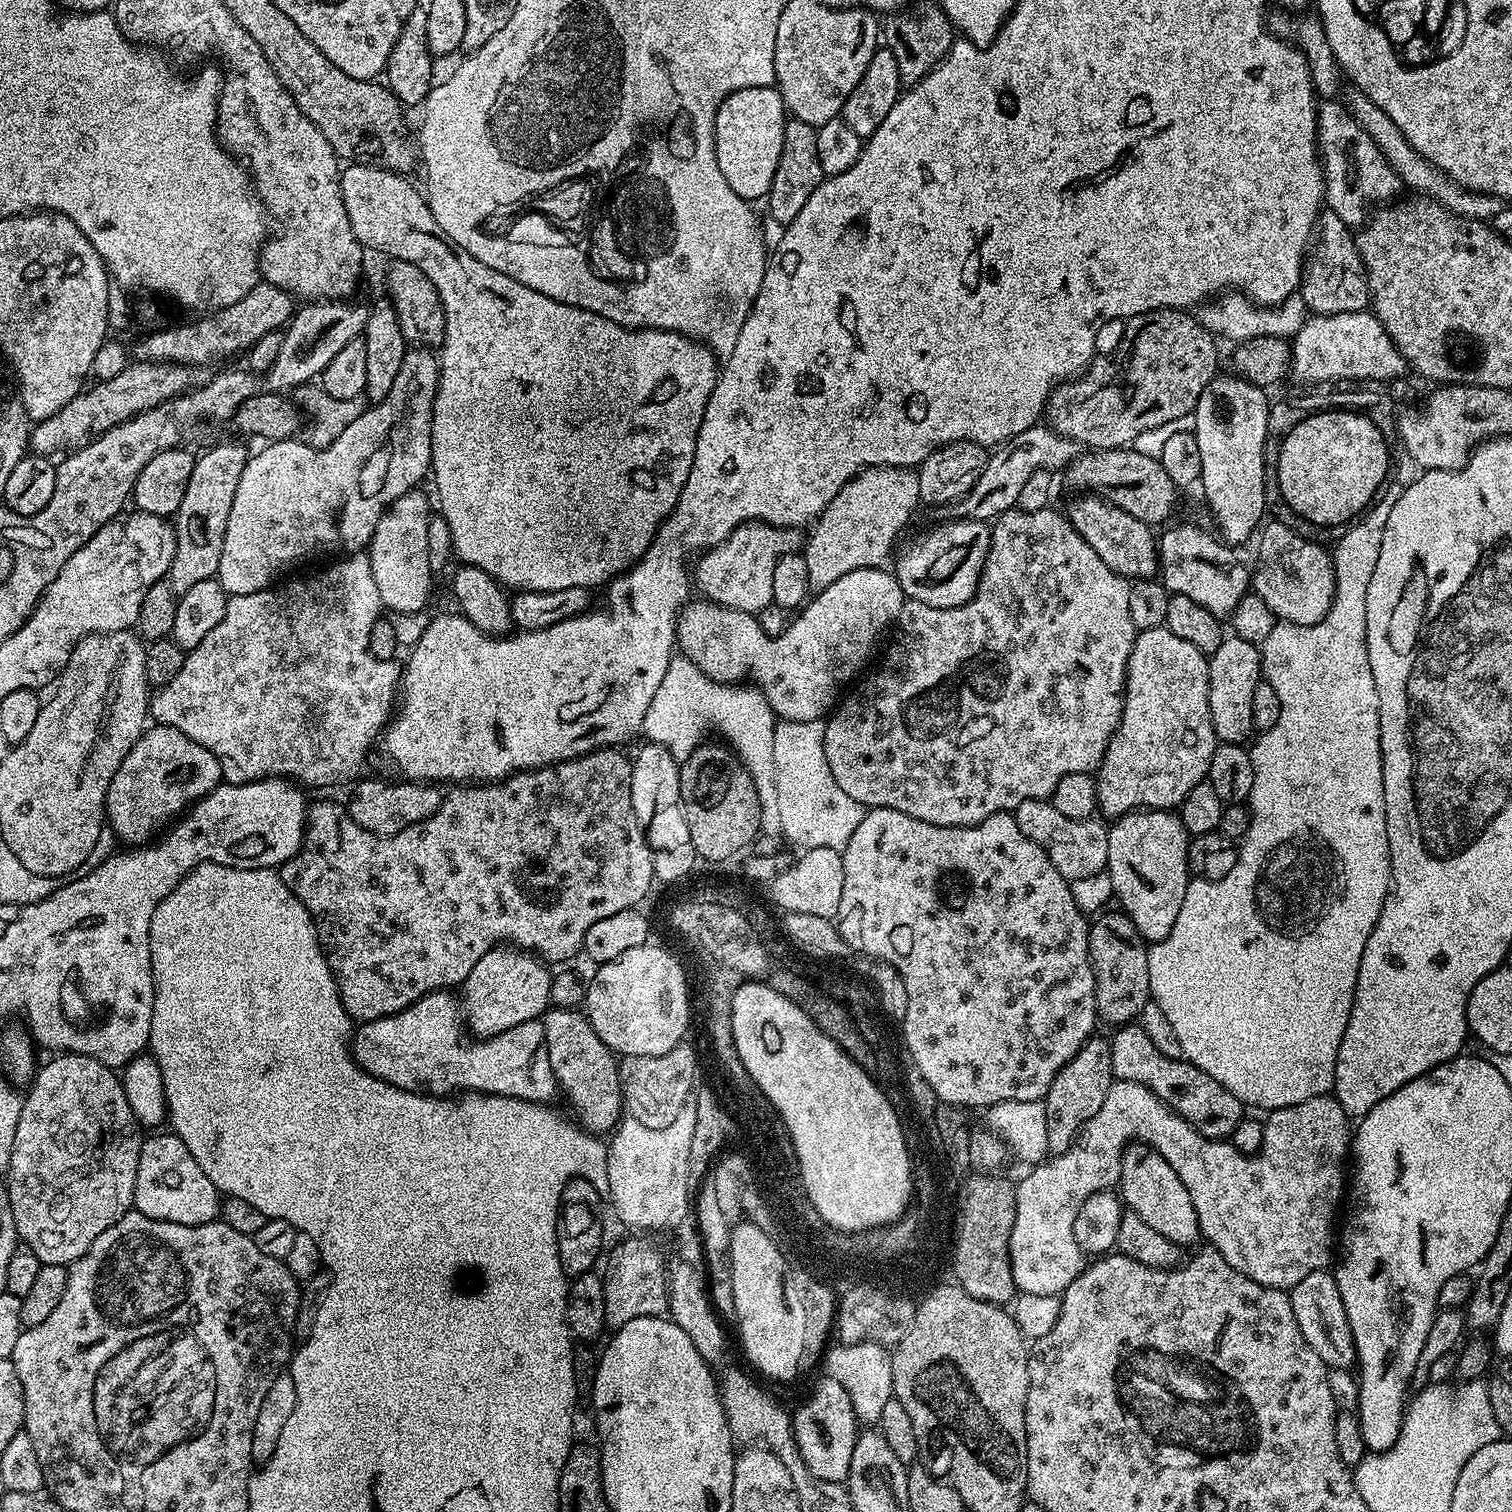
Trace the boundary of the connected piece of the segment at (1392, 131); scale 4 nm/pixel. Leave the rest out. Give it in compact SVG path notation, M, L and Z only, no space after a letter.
M1355 86L1349 87L1349 92L1347 92L1348 89L1342 96L1344 107L1356 119L1358 126L1362 126L1362 130L1366 130L1366 134L1370 134L1370 138L1374 138L1374 146L1378 146L1378 150L1382 150L1382 156L1386 158L1386 162L1398 174L1401 185L1405 189L1412 188L1408 190L1437 200L1439 204L1446 206L1454 214L1464 216L1468 220L1491 222L1504 209L1505 201L1496 196L1472 192L1469 188L1456 184L1441 168L1431 164L1422 154L1418 154L1418 150L1414 150L1414 146L1410 146L1404 129L1396 125L1394 118L1390 118L1390 114L1386 114L1386 110L1382 110L1382 106L1378 106L1378 102L1374 102L1363 92L1359 92Z

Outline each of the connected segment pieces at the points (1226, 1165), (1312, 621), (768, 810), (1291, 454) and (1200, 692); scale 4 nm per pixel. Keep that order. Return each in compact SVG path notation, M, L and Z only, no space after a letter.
M1116 1078L1113 1079L1110 1090L1106 1094L1106 1102L1102 1102L1102 1110L1098 1110L1098 1114L1094 1114L1094 1118L1090 1118L1090 1122L1084 1124L1084 1128L1080 1131L1080 1135L1077 1136L1072 1149L1069 1152L1064 1152L1061 1156L1052 1156L1045 1160L1043 1164L1035 1165L1029 1171L1032 1173L1024 1181L1019 1181L1016 1189L1017 1218L1015 1218L1013 1232L1010 1234L1009 1258L1012 1260L1014 1282L1021 1293L1052 1296L1063 1293L1064 1289L1070 1286L1070 1282L1074 1282L1074 1278L1078 1278L1081 1272L1084 1271L1086 1254L1080 1249L1078 1242L1074 1238L1074 1218L1078 1218L1078 1210L1082 1206L1082 1202L1086 1202L1086 1198L1091 1192L1097 1191L1098 1184L1095 1184L1092 1180L1119 1181L1120 1171L1122 1170L1120 1155L1124 1152L1129 1142L1150 1145L1154 1150L1158 1150L1158 1154L1162 1154L1162 1158L1166 1158L1166 1162L1170 1162L1170 1166L1174 1166L1174 1174L1178 1174L1178 1178L1182 1178L1182 1186L1186 1186L1186 1190L1190 1190L1190 1202L1194 1202L1194 1210L1198 1214L1201 1237L1207 1243L1215 1246L1218 1254L1222 1258L1226 1258L1226 1262L1230 1262L1230 1266L1234 1266L1234 1270L1254 1278L1254 1282L1258 1282L1262 1286L1290 1290L1295 1284L1302 1282L1302 1278L1306 1278L1306 1274L1325 1271L1333 1263L1332 1227L1336 1224L1336 1207L1340 1204L1340 1195L1343 1192L1345 1195L1346 1192L1344 1159L1349 1159L1350 1156L1350 1118L1344 1113L1338 1101L1336 1101L1335 1095L1315 1096L1306 1102L1298 1102L1294 1106L1271 1109L1264 1120L1264 1141L1259 1152L1254 1156L1247 1156L1236 1149L1227 1139L1213 1138L1198 1131L1184 1117L1178 1115L1167 1104L1163 1104L1145 1084Z
M1278 520L1267 521L1259 531L1258 550L1250 582L1253 593L1262 598L1279 621L1294 625L1317 625L1329 612L1336 592L1336 572L1333 570L1331 553L1326 547L1304 540Z
M683 654L673 655L671 662L666 666L666 674L662 674L662 682L658 690L654 690L654 698L650 698L650 706L645 712L643 735L651 743L670 750L672 757L683 762L695 748L705 743L708 731L713 728L719 739L731 748L736 759L743 764L750 774L754 786L758 790L760 803L760 830L766 835L782 833L782 813L778 810L778 786L776 785L776 771L774 770L774 730L778 717L768 705L764 693L755 686L737 686L734 684L715 684L694 662L690 662Z
M1356 410L1317 412L1315 416L1308 416L1302 422L1298 422L1298 426L1290 430L1287 438L1280 441L1278 478L1275 483L1280 487L1285 502L1302 519L1309 520L1312 524L1344 526L1353 518L1359 517L1373 503L1374 497L1389 479L1388 444L1376 424L1379 423L1373 417Z
M1155 628L1145 632L1136 633L1136 641L1132 647L1132 653L1128 659L1128 673L1124 675L1124 705L1120 715L1120 725L1116 728L1110 738L1110 742L1104 751L1104 757L1100 763L1098 771L1095 773L1096 778L1096 807L1099 815L1112 816L1119 818L1127 816L1129 812L1137 810L1172 810L1181 804L1194 790L1194 786L1205 783L1208 771L1210 770L1210 760L1214 755L1217 746L1216 731L1210 718L1210 698L1208 697L1208 657L1198 650L1198 646L1190 646L1190 642L1178 638L1169 628Z

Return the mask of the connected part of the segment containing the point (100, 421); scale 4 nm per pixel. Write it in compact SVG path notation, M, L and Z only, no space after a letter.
M128 362L120 374L109 381L101 381L104 388L99 388L93 383L96 392L91 392L89 387L85 387L88 396L84 396L84 400L76 399L76 404L66 402L66 406L62 406L58 414L35 421L30 432L31 451L37 456L52 458L52 448L60 448L60 444L68 444L68 440L80 440L80 436L88 436L92 428L104 432L123 420L129 420L131 416L158 407L164 400L180 396L183 392L189 391L188 372L190 368L187 364Z

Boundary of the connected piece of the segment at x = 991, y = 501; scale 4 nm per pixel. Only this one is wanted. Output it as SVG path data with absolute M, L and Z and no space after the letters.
M1037 422L1032 427L1019 432L1011 440L1005 440L989 455L986 470L982 470L982 478L978 478L972 489L956 501L955 515L965 520L995 521L1005 512L1019 505L1022 486L1026 486L1030 474L1041 469L1067 469L1077 455L1078 445L1075 441L1058 434L1050 426Z

